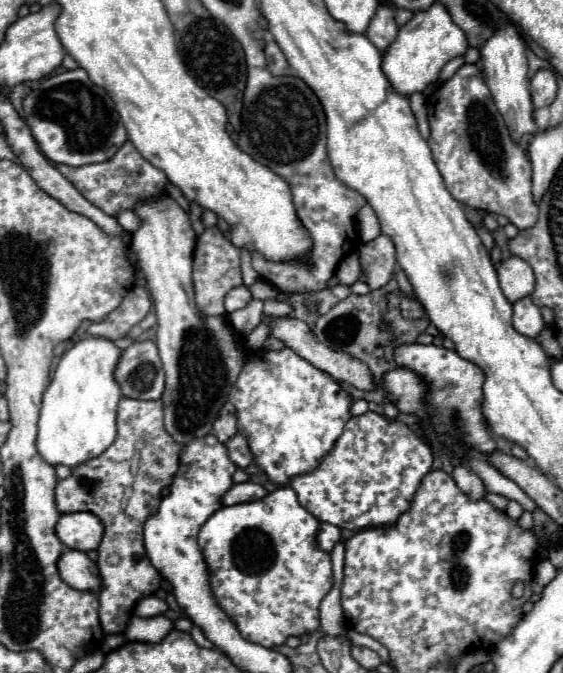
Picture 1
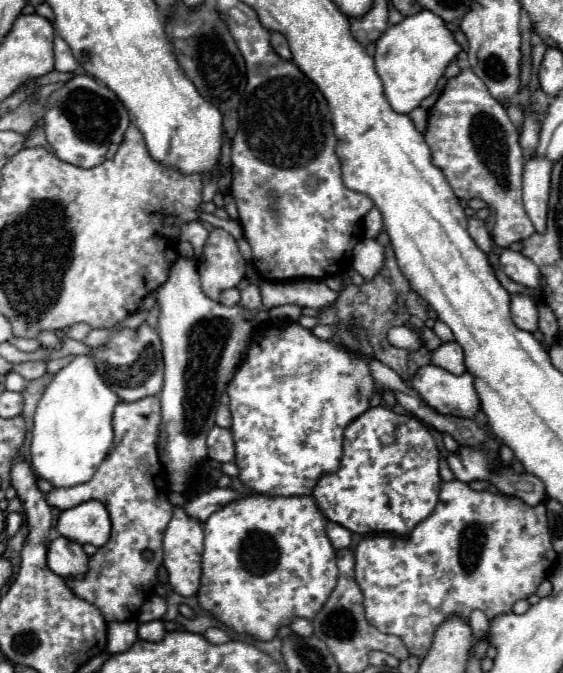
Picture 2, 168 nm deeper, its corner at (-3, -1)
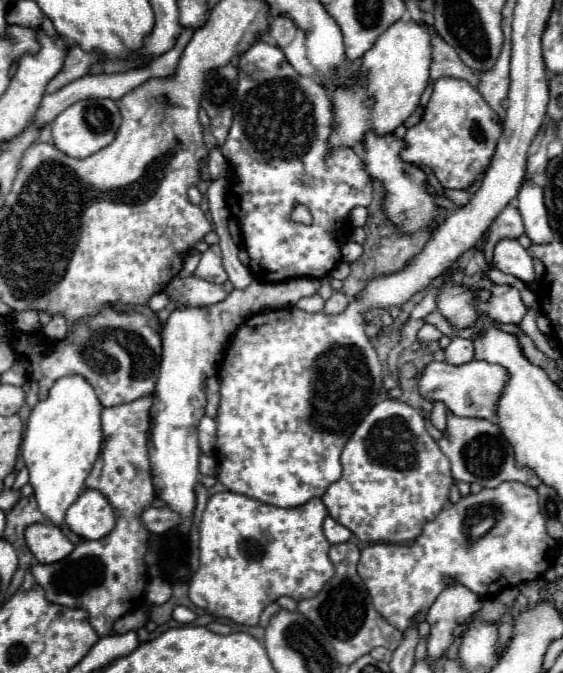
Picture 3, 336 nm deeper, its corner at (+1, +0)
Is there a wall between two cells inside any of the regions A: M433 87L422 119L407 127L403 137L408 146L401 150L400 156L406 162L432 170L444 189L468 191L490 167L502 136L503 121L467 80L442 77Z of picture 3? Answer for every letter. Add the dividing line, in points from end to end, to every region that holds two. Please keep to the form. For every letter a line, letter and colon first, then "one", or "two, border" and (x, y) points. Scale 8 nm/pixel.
A: one

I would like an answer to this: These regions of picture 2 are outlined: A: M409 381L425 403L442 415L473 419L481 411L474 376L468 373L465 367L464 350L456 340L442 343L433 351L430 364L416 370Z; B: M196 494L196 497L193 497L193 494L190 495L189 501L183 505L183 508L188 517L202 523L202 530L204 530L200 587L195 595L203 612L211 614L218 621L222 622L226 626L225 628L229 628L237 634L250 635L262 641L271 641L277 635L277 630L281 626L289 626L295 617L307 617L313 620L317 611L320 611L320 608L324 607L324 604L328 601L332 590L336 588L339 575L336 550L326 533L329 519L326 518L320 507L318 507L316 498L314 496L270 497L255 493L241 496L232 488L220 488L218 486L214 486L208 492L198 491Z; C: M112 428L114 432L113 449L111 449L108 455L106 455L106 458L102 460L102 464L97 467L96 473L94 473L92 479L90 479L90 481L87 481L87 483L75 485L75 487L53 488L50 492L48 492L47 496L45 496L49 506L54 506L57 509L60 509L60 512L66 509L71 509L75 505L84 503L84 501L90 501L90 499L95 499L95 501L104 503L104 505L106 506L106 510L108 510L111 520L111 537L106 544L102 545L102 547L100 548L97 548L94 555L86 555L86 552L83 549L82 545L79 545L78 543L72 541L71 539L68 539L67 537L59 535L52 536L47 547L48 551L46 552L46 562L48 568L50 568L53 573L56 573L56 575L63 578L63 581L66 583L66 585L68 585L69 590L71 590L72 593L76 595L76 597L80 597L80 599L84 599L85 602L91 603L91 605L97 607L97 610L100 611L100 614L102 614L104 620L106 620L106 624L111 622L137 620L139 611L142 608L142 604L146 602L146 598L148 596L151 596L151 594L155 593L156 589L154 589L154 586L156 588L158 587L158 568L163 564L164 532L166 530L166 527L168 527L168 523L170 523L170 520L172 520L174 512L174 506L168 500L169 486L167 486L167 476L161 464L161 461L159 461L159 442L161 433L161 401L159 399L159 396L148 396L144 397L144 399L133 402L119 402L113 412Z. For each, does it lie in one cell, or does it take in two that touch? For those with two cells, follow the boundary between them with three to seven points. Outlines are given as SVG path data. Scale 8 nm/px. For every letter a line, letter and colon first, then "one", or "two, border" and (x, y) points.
A: two, border (430, 362), (453, 373), (461, 373), (466, 370)
B: two, border (241, 496), (230, 500), (215, 510), (202, 524)
C: two, border (89, 556), (87, 568), (82, 575), (65, 576), (63, 578)

